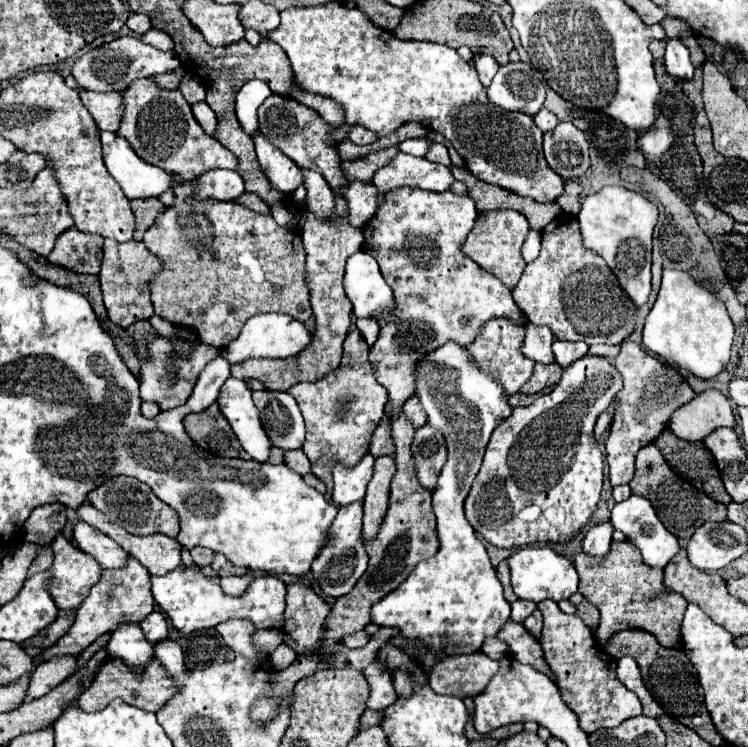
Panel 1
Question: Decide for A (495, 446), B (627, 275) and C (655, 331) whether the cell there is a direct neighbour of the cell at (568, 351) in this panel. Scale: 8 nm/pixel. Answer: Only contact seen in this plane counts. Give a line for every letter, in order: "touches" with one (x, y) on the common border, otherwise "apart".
A: touches (574, 361)
B: apart
C: apart

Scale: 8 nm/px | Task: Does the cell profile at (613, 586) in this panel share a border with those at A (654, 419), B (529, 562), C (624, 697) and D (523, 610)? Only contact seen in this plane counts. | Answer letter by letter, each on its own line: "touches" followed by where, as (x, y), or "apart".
A: apart
B: touches (577, 575)
C: touches (596, 639)
D: apart

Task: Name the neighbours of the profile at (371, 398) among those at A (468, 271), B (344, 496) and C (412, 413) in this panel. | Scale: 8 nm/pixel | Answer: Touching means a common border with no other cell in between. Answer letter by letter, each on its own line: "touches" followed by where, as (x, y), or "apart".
A: touches (375, 375)
B: touches (345, 465)
C: apart

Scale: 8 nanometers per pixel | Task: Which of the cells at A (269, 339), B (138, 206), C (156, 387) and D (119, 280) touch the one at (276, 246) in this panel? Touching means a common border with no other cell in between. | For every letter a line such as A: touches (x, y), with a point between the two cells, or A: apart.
A: touches (260, 313)
B: touches (153, 223)
C: touches (208, 344)
D: touches (152, 273)

